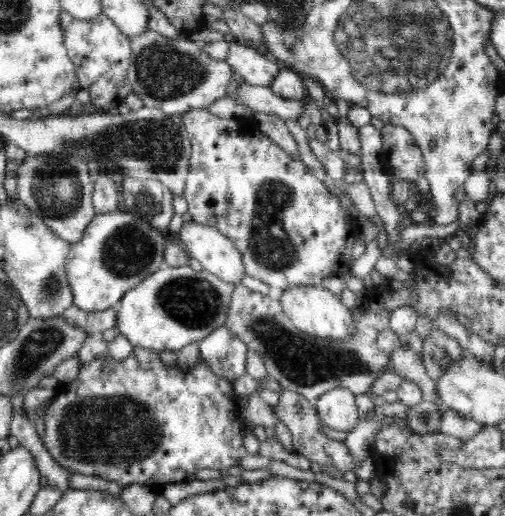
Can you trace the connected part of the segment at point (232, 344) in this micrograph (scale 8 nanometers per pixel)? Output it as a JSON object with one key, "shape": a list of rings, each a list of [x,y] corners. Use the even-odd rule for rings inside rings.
{"shape":[[[227,326],[213,330],[197,343],[202,362],[217,377],[233,384],[246,373],[248,346]]]}

